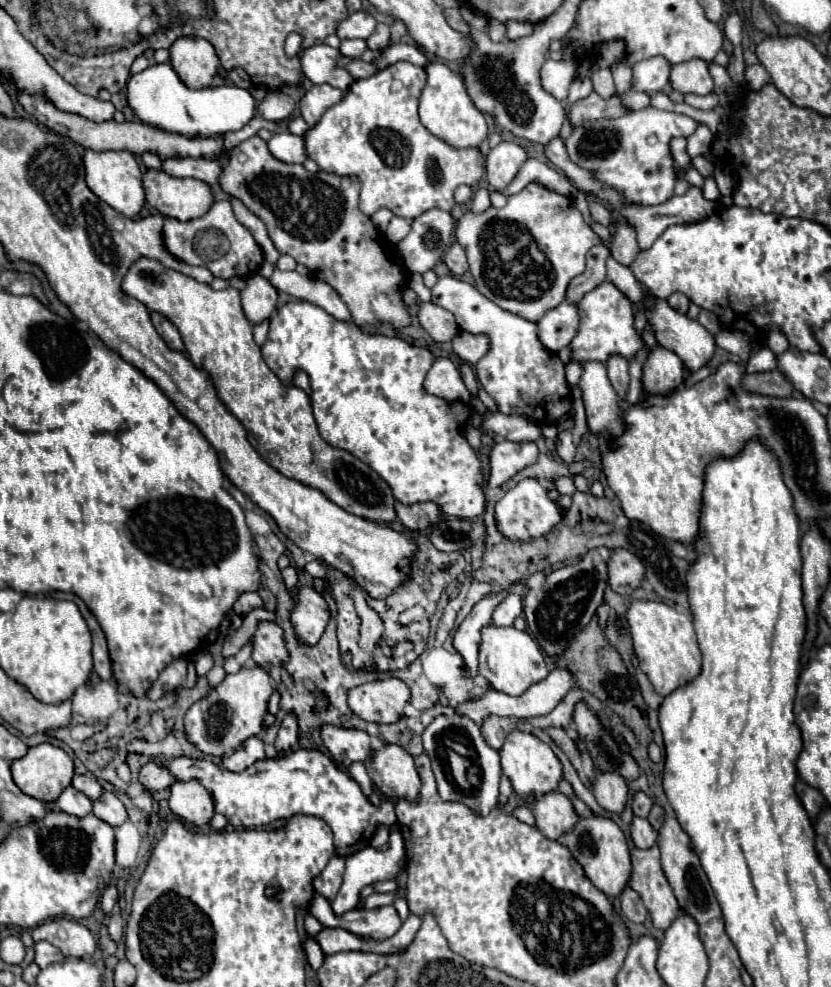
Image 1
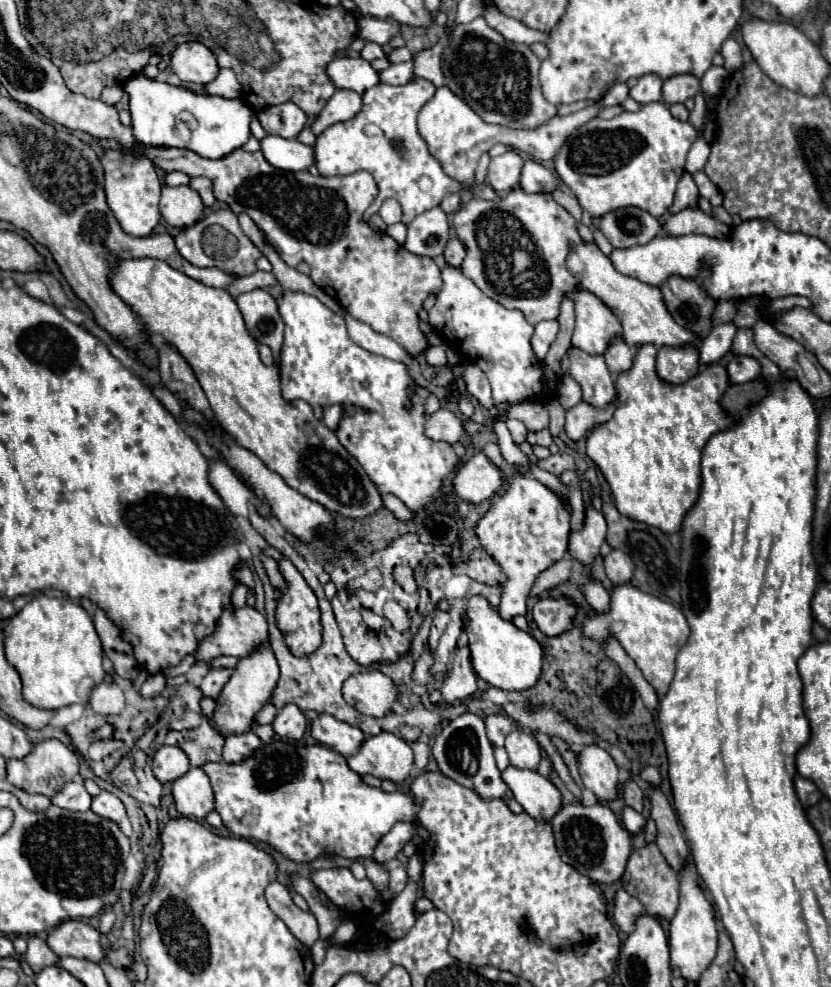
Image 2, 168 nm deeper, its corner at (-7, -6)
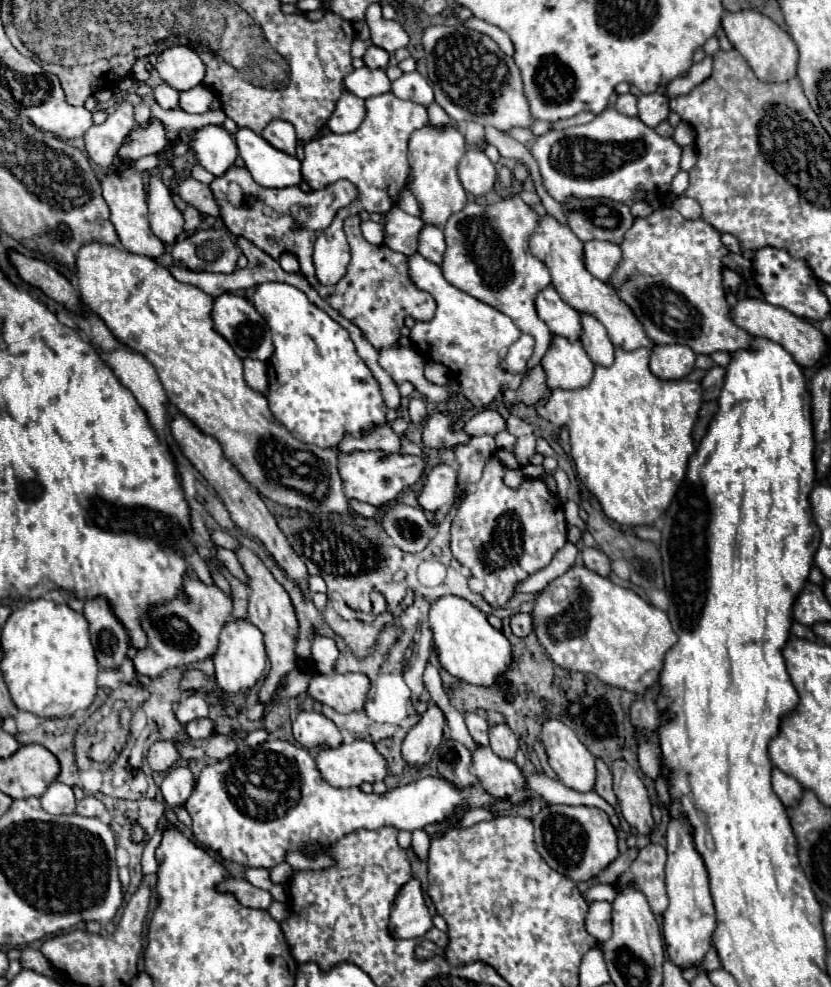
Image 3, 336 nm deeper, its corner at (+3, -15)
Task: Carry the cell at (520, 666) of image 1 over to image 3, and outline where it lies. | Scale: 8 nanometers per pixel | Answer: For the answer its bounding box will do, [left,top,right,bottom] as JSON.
[429,596,513,686]

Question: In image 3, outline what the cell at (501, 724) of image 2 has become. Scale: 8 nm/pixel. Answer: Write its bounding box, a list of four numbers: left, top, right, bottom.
[465,714,489,746]

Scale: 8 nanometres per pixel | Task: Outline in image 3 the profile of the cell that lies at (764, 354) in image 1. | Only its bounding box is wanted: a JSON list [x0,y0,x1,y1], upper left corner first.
[701,366,725,400]

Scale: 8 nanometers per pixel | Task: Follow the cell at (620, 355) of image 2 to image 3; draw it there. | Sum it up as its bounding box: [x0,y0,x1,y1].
[581,314,615,366]

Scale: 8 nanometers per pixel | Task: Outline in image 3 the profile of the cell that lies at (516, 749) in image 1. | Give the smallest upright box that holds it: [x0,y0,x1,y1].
[489,724,519,760]

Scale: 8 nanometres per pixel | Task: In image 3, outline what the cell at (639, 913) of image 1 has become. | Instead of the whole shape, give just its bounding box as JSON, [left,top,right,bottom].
[587,902,613,942]

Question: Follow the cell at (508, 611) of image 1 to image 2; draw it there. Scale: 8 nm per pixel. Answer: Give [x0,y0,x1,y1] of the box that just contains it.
[475,475,569,621]

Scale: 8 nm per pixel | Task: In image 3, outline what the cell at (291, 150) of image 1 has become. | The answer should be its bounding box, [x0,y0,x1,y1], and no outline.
[235,128,301,188]

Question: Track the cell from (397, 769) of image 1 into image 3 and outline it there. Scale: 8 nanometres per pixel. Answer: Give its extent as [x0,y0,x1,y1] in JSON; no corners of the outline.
[317,740,389,788]

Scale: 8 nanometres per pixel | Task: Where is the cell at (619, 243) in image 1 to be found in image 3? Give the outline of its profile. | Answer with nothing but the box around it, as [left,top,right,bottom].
[563,200,635,244]

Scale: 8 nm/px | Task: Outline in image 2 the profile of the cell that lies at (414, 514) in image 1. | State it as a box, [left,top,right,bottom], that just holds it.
[383,495,413,521]

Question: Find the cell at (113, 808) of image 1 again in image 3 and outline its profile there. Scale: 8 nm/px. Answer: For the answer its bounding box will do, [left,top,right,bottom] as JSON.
[75,796,105,818]

